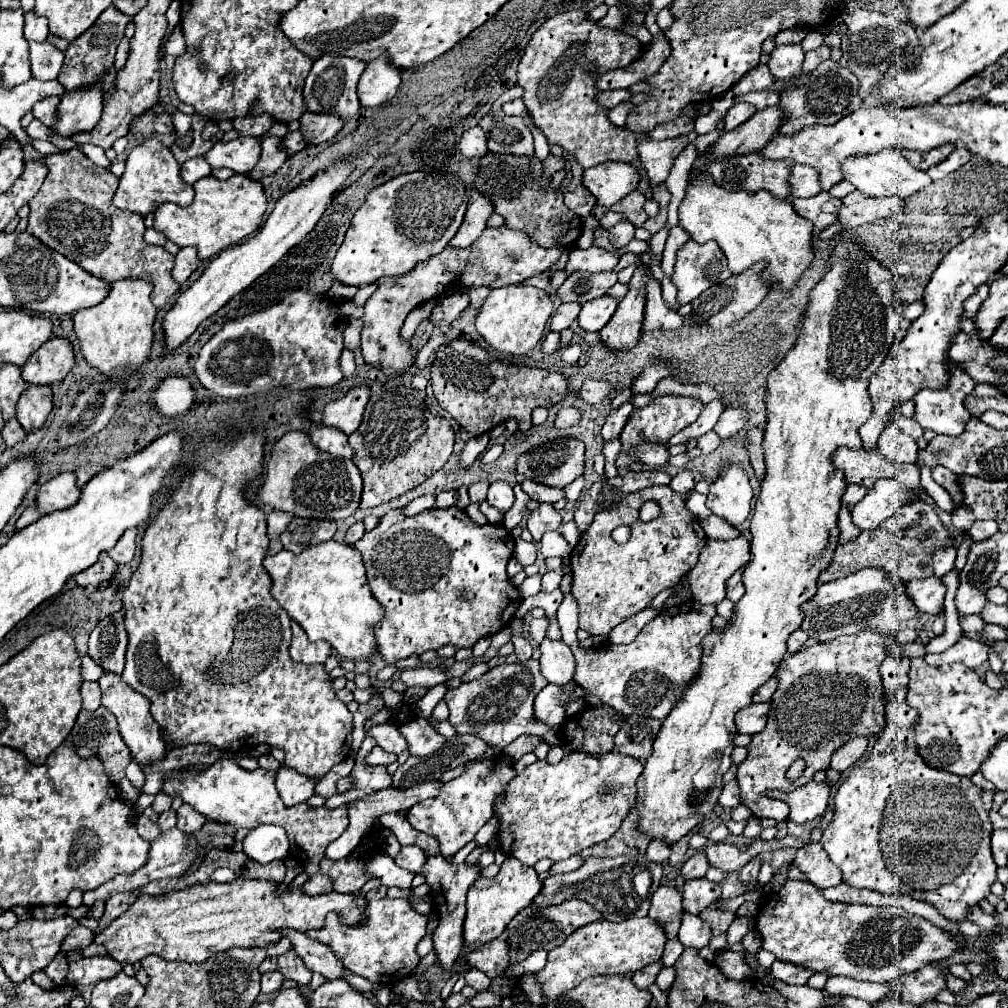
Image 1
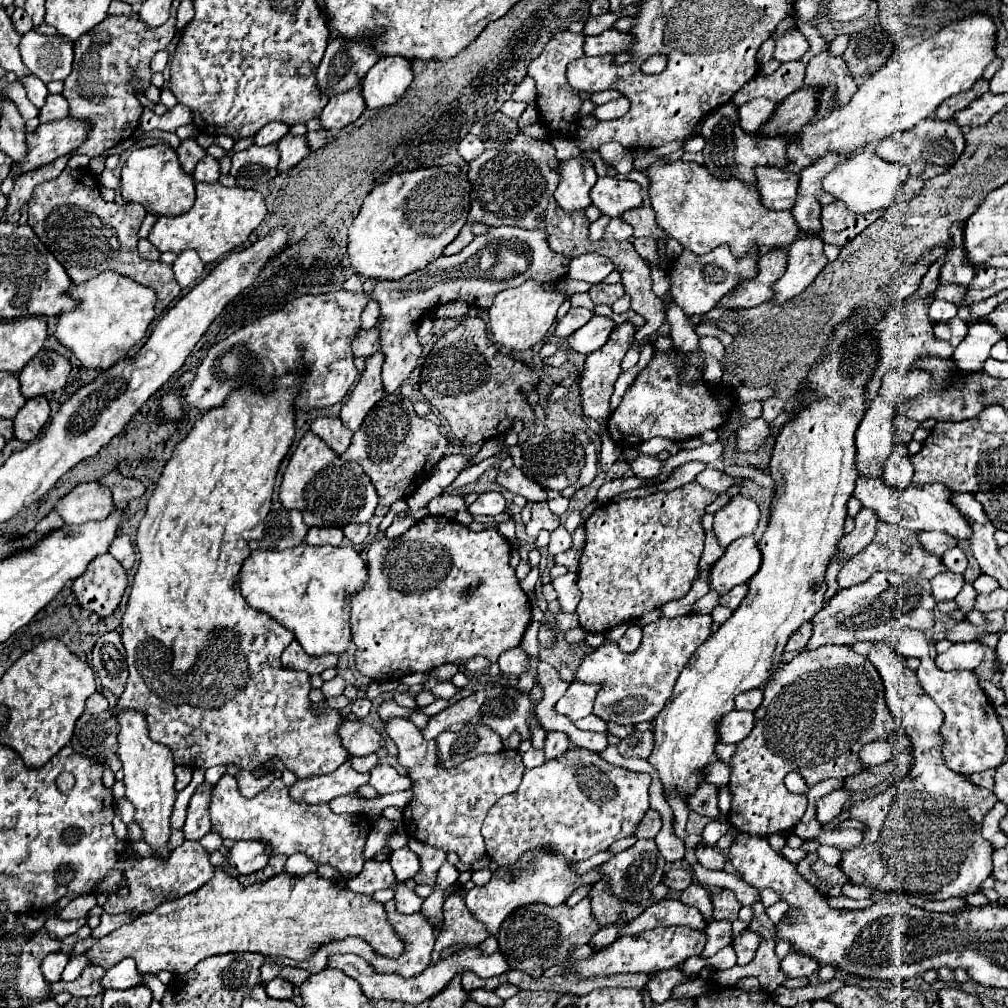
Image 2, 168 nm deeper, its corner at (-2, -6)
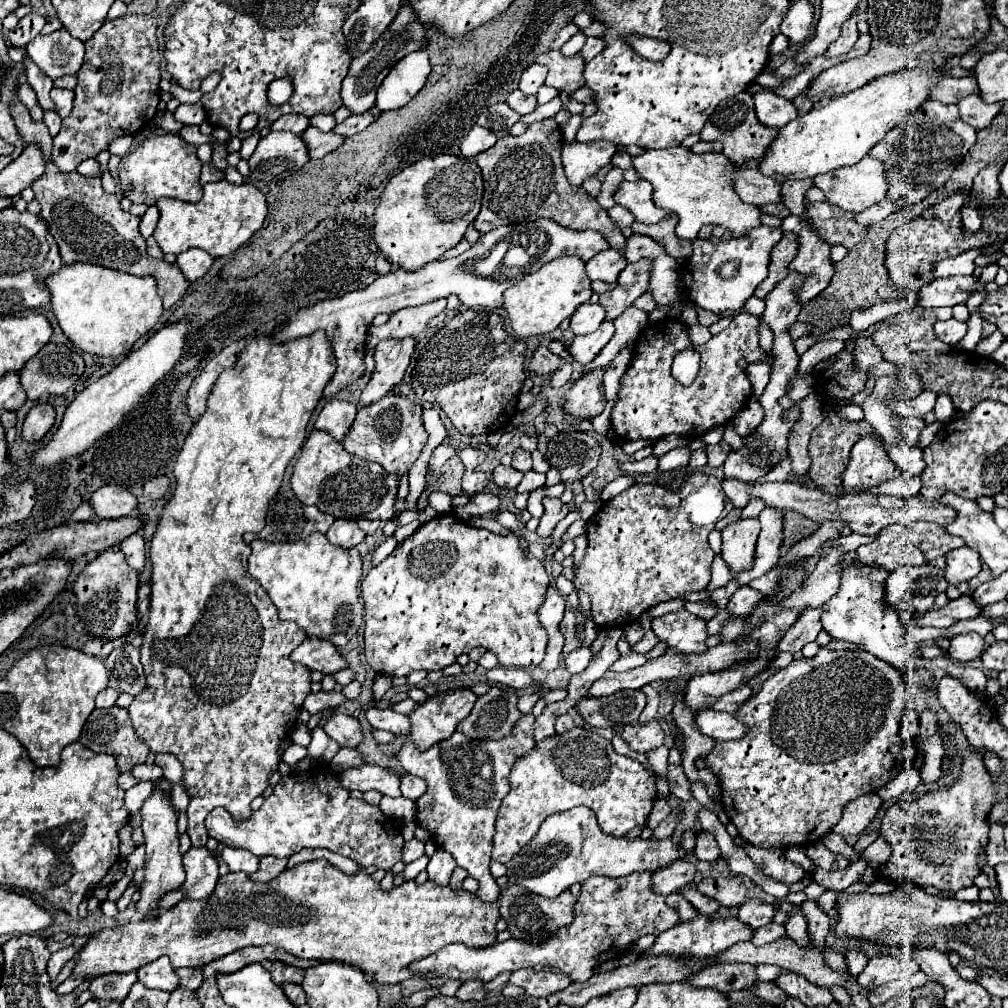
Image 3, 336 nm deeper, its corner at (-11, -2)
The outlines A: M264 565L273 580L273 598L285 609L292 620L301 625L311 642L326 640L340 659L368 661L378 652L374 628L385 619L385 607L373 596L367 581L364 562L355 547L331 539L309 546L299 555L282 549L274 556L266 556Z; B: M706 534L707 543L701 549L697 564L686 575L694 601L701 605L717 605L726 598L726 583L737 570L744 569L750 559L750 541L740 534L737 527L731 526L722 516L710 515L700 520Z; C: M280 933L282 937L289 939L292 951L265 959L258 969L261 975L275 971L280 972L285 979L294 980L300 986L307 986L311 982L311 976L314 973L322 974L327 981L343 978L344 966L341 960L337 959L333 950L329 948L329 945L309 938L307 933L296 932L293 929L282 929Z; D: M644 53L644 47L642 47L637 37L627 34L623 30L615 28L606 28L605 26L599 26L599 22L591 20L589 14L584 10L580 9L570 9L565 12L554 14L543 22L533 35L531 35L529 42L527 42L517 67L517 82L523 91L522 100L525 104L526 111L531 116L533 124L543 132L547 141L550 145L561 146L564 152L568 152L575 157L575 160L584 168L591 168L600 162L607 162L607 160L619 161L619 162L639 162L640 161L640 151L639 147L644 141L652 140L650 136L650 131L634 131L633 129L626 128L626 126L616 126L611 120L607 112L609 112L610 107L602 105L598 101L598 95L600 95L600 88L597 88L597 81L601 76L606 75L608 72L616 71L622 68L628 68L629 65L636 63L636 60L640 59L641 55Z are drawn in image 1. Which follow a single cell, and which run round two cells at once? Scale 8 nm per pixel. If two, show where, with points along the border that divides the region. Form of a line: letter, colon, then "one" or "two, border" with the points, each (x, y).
A: one
B: two, border (738, 535), (729, 539), (707, 539)
C: two, border (291, 951), (302, 962), (312, 973)
D: one

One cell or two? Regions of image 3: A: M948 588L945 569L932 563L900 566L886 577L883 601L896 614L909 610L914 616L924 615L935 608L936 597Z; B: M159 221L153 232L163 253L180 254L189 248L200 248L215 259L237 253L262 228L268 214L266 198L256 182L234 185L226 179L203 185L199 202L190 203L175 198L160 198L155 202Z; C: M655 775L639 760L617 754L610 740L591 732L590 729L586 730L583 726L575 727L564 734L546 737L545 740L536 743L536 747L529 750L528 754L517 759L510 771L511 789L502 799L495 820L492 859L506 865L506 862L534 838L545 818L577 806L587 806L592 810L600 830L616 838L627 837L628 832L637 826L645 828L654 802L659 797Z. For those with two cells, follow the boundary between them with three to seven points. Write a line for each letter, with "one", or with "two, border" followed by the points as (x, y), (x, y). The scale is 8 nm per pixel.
A: one
B: one
C: one

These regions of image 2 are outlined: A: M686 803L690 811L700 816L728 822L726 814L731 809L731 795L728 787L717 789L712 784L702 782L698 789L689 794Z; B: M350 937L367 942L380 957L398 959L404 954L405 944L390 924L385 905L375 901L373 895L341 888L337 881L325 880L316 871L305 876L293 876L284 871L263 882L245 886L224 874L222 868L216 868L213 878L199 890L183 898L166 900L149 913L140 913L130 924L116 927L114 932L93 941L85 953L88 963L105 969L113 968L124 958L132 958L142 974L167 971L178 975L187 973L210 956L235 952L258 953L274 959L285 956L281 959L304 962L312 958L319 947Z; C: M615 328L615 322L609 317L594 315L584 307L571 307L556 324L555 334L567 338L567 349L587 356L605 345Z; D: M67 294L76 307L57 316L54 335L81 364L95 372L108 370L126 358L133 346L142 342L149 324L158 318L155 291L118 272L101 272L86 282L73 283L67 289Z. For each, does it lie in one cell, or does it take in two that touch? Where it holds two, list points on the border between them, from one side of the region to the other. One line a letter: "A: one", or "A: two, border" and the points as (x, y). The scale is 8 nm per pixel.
A: two, border (718, 789), (716, 803), (718, 809), (725, 815)
B: one
C: two, border (593, 314), (584, 325), (576, 329), (567, 338)
D: one

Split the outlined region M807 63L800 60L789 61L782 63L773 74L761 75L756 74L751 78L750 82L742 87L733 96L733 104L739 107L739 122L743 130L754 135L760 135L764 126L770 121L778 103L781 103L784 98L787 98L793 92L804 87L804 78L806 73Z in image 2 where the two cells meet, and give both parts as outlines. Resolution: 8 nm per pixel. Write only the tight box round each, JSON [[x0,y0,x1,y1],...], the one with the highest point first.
[[733,60,807,107],[739,97,778,135]]

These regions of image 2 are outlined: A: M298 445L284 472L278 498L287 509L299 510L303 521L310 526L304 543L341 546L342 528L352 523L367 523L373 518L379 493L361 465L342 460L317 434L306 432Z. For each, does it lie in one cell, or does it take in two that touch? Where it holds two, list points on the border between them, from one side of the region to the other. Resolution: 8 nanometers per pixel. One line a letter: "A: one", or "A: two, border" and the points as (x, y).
A: two, border (310, 527), (333, 526), (341, 529)

